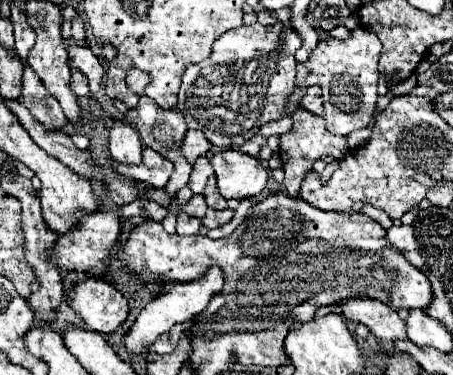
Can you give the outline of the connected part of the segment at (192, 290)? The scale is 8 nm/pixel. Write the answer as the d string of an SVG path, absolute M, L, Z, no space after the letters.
M218 267L208 269L208 273L204 277L198 277L194 281L186 281L186 283L172 283L168 285L168 289L164 293L160 293L154 301L150 301L140 313L136 323L130 327L130 331L124 335L124 345L128 351L132 353L140 353L144 347L150 347L162 333L168 333L172 329L172 325L176 323L184 323L190 321L192 317L196 317L198 313L202 313L210 299L222 291L224 279L222 279L222 271Z

